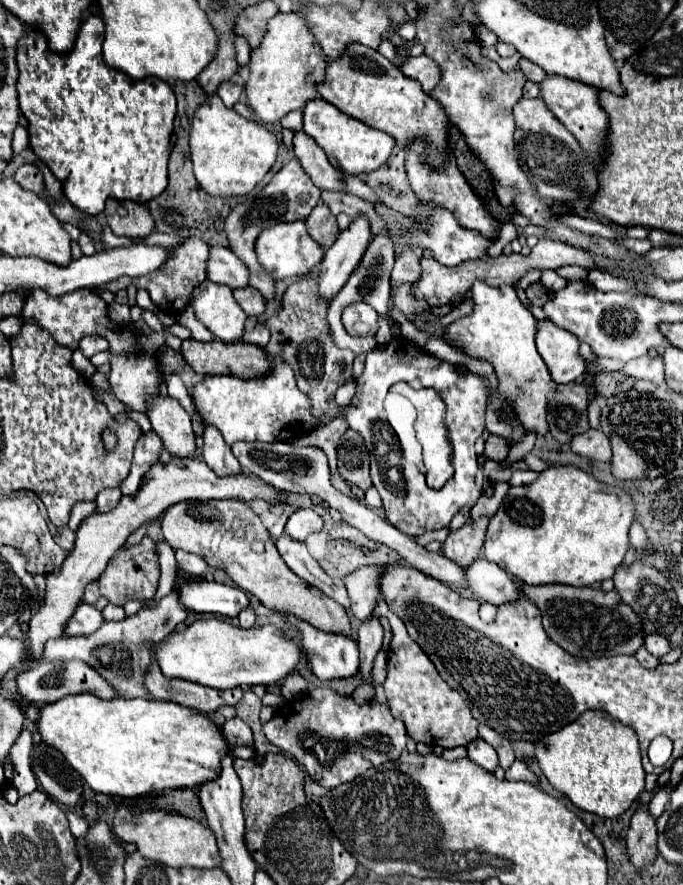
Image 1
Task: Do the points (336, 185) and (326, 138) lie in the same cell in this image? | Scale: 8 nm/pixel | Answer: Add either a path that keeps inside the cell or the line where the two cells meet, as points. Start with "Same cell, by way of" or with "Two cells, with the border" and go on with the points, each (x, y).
Two cells, with the border (303, 130), (316, 141), (317, 146), (321, 147), (321, 150), (324, 150), (332, 167), (345, 174)

